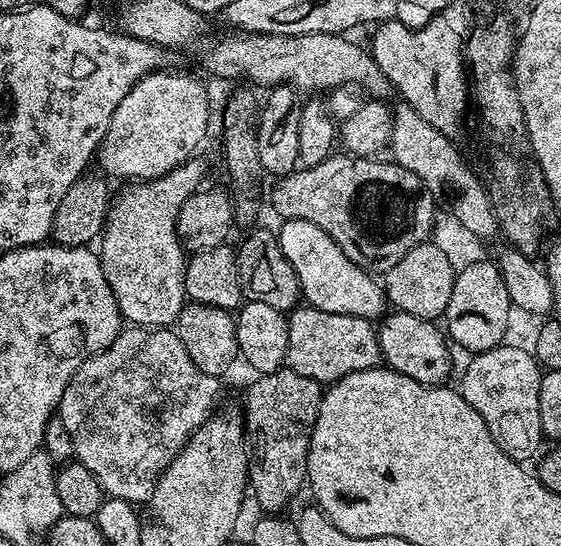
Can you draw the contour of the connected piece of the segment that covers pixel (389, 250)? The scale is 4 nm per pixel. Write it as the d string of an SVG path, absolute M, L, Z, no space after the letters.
M335 153L328 156L324 161L320 161L320 165L302 167L301 169L291 171L289 175L281 176L281 178L275 182L278 184L275 185L274 192L270 195L270 203L274 206L275 213L279 215L279 220L303 219L304 221L312 221L312 225L320 225L320 229L324 229L324 233L328 233L332 237L332 241L336 241L336 245L340 245L340 249L344 249L344 253L352 262L356 265L360 265L365 271L384 273L388 269L392 269L392 265L396 265L396 261L400 261L400 257L404 257L404 253L408 253L408 249L416 249L416 245L425 243L431 238L430 226L434 223L436 200L434 196L431 195L430 190L424 185L424 181L420 181L420 177L416 177L416 173L408 173L408 169L404 169L399 163L393 161L381 163L380 160L381 158L378 157Z

